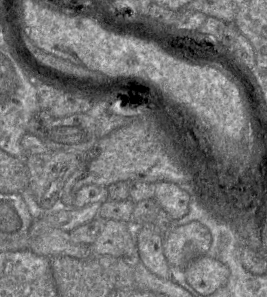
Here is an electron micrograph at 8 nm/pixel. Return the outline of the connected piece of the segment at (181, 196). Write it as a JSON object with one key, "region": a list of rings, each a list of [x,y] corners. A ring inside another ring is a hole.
{"region":[[[171,182],[153,184],[155,200],[169,215],[171,221],[178,220],[188,213],[190,194],[185,187]]]}

